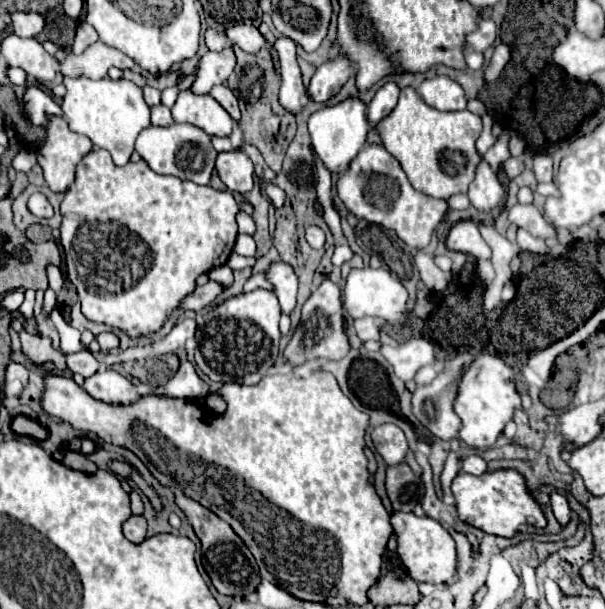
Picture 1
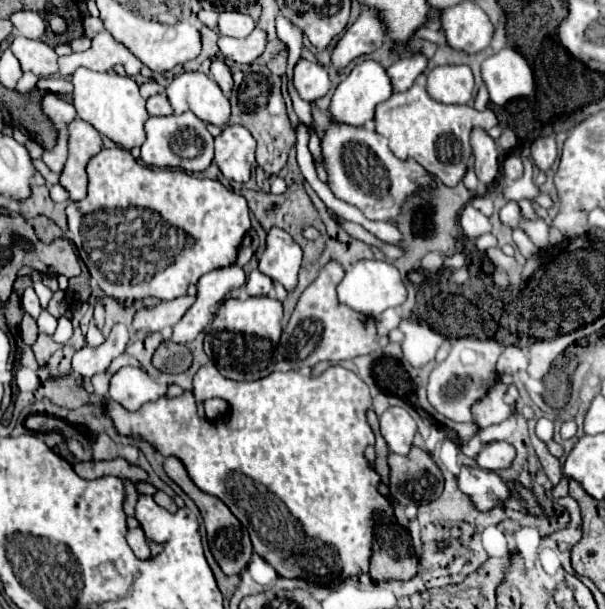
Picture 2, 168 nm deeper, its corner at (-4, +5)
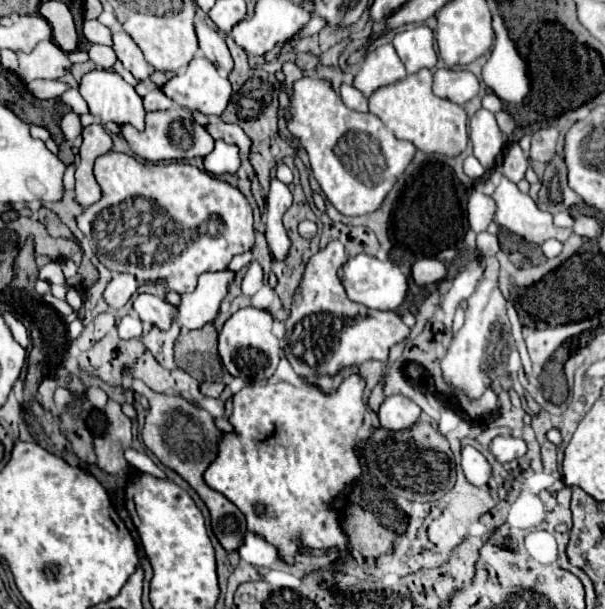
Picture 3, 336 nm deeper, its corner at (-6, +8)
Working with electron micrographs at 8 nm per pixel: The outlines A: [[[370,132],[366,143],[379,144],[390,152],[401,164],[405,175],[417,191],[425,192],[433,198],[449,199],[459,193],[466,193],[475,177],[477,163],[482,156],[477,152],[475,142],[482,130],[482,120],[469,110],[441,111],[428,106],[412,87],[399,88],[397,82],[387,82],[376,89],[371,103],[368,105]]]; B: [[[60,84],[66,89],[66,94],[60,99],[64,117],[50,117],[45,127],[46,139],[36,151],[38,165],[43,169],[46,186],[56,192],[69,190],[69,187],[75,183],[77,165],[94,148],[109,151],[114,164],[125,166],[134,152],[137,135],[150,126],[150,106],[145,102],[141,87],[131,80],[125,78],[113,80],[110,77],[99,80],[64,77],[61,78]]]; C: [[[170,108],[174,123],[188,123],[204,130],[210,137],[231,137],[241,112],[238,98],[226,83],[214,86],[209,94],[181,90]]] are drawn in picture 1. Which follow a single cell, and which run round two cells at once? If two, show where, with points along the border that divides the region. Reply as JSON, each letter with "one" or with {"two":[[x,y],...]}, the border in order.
{"A":{"two":[[400,89],[396,104],[374,126],[374,131],[380,142]]},"B":{"two":[[64,116],[66,124],[74,131],[86,135],[95,147]]},"C":{"two":[[208,94],[226,111],[235,125]]}}

